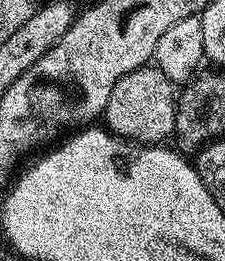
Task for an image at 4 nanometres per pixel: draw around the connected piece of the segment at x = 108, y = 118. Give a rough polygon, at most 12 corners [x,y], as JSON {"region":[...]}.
{"region":[[156,64],[111,90],[104,128],[142,147],[174,136],[177,98]]}

